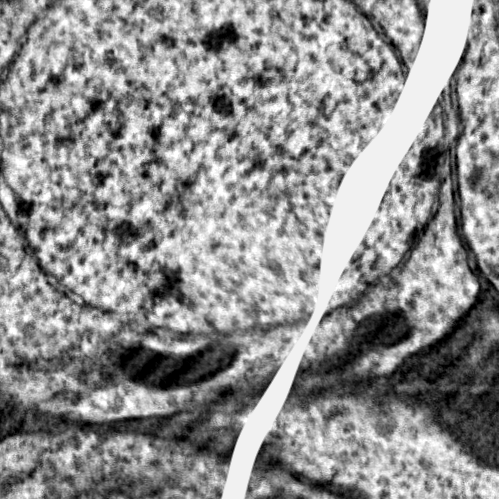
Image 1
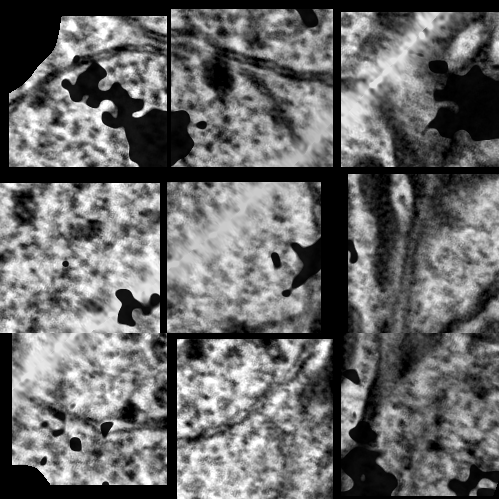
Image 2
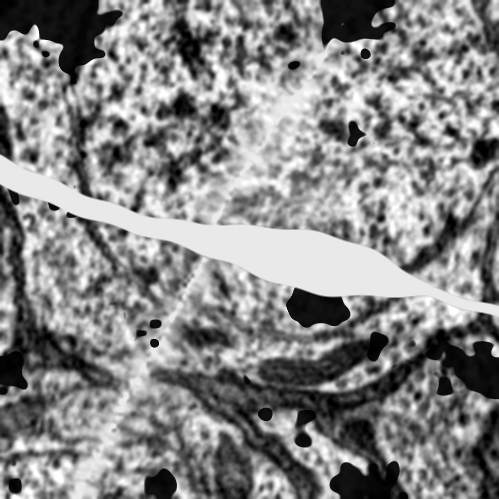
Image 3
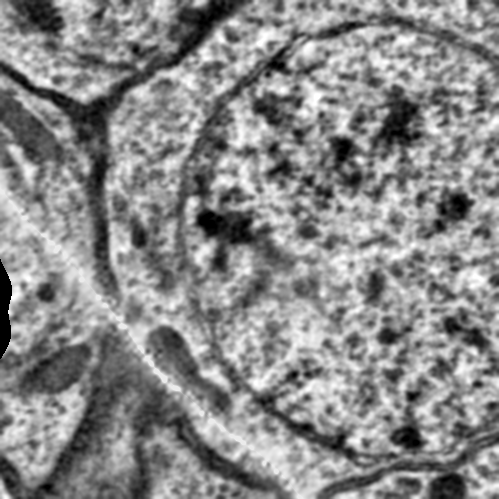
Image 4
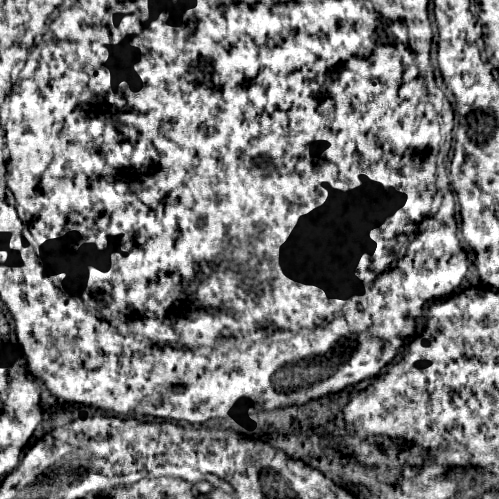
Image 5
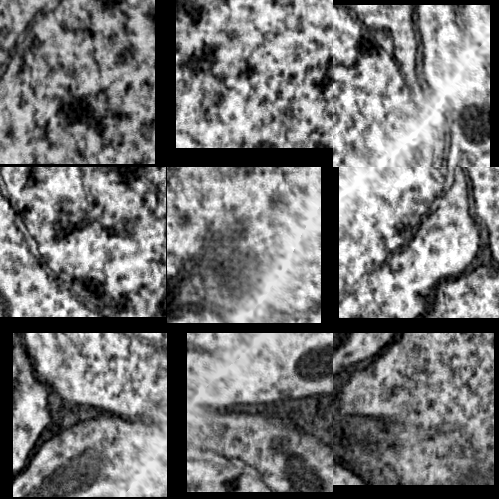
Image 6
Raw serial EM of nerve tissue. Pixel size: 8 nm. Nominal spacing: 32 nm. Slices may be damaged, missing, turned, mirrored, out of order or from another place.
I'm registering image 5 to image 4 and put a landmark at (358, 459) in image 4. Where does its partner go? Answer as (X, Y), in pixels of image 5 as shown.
(433, 208)

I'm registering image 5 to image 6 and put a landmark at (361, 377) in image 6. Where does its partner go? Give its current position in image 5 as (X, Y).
(361, 398)

